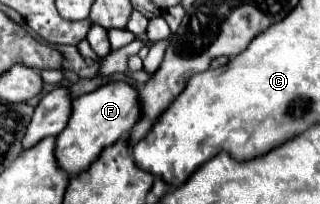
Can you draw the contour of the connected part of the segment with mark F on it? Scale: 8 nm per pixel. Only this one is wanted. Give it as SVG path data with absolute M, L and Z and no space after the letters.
M111 81L95 89L93 93L81 95L73 101L73 113L67 127L57 135L57 163L69 177L85 171L105 147L117 143L127 135L133 125L141 119L141 101L137 87L125 81Z

